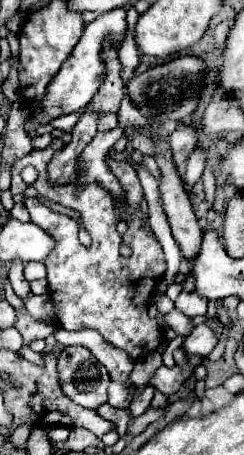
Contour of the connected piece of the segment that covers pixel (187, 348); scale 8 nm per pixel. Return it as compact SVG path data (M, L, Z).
M201 323L201 325L197 325L197 327L183 339L181 349L183 349L187 355L207 357L207 355L213 351L213 347L217 345L215 339L217 339L217 337L213 335L213 331L211 331L205 323Z

